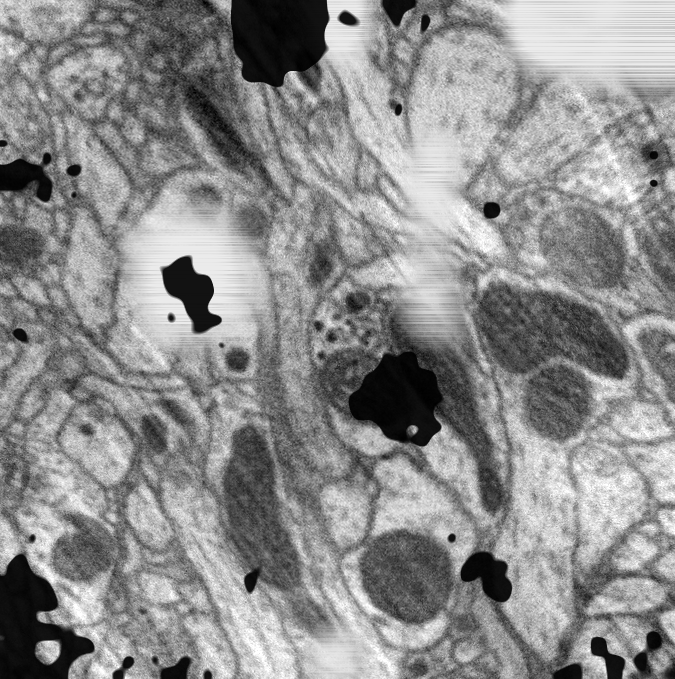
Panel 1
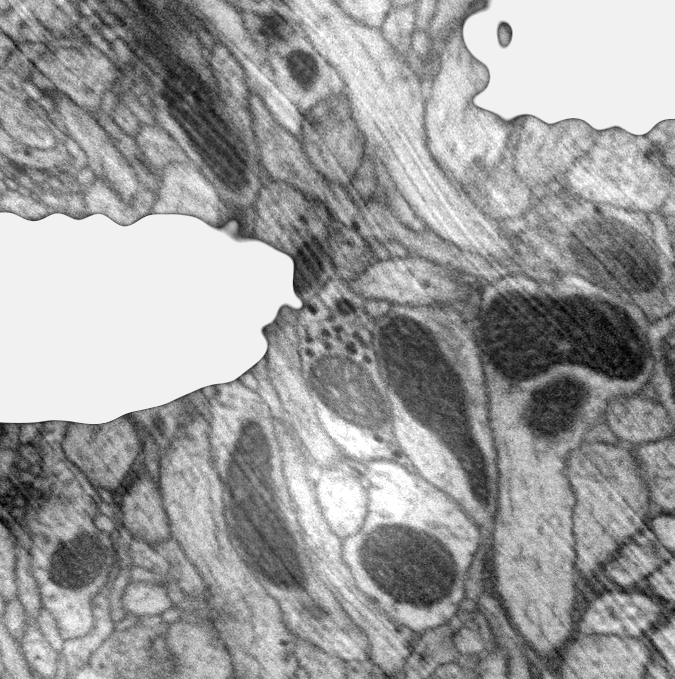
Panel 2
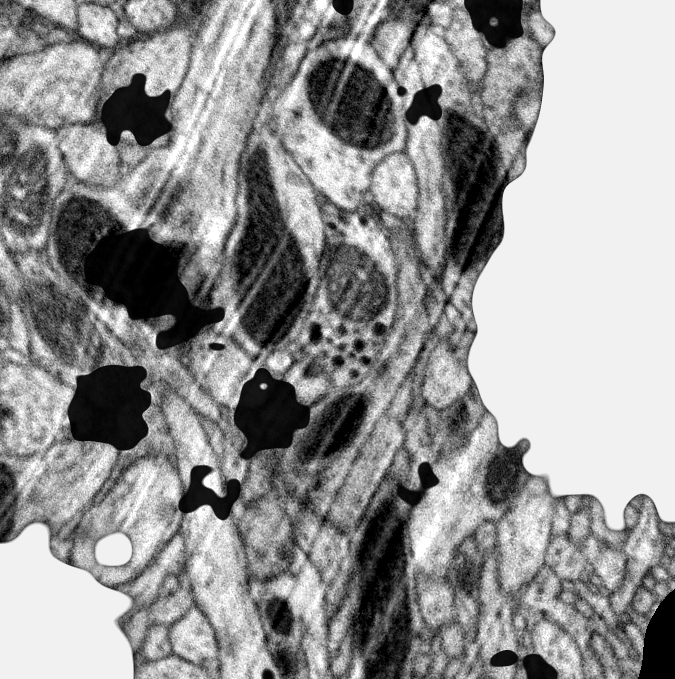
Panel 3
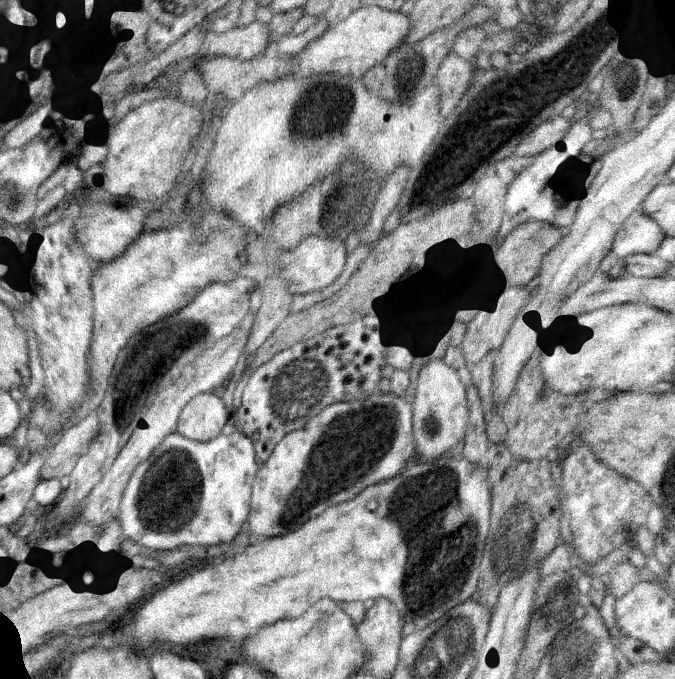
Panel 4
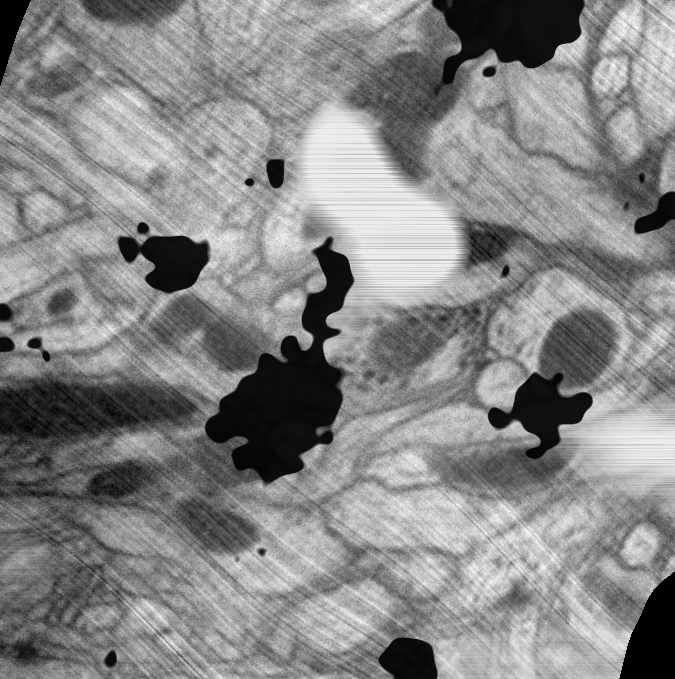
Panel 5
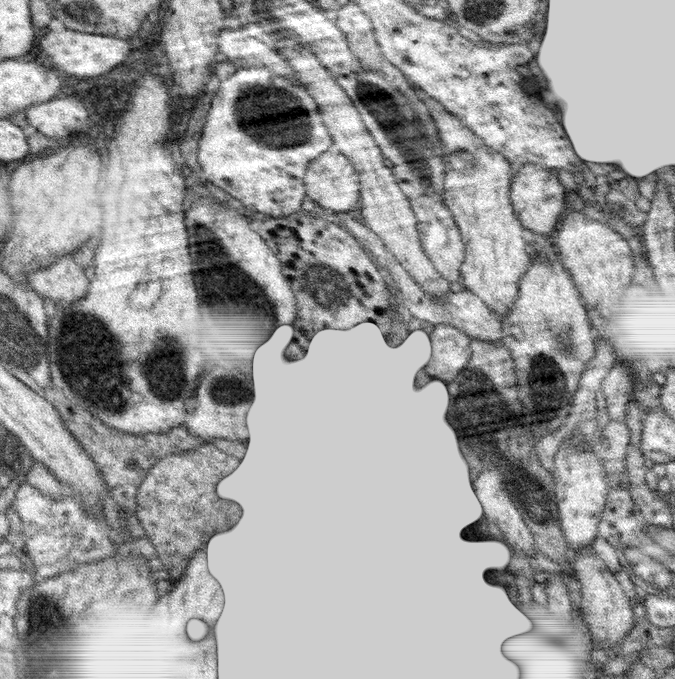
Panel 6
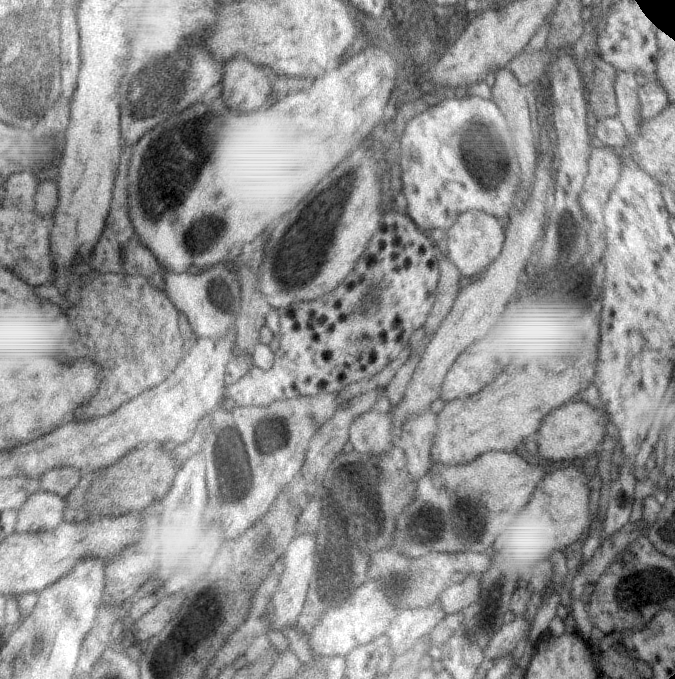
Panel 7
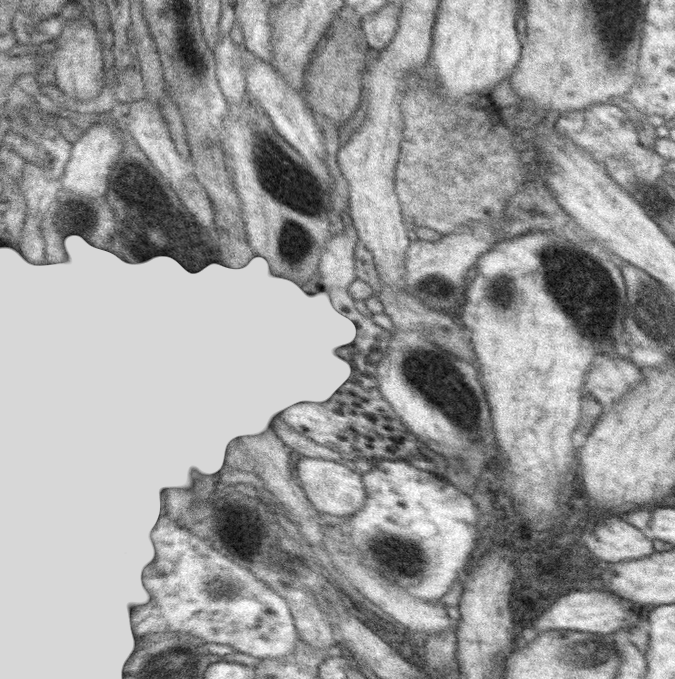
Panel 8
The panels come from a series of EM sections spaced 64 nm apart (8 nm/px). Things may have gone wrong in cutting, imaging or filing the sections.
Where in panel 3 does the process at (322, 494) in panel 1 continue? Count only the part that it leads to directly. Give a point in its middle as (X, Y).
(394, 189)

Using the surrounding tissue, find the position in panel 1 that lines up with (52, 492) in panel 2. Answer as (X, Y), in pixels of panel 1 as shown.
(51, 482)

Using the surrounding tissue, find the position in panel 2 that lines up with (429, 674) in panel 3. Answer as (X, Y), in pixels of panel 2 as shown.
(127, 76)

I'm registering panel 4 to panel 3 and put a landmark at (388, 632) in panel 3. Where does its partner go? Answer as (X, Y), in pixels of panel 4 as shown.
(496, 108)

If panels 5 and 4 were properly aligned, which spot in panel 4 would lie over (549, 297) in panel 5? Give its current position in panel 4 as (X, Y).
(223, 506)

